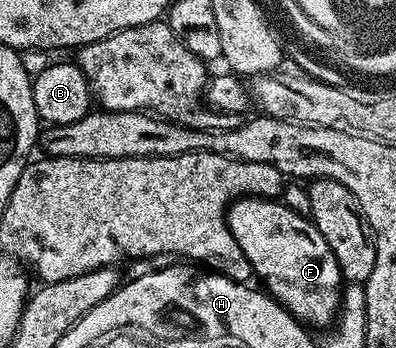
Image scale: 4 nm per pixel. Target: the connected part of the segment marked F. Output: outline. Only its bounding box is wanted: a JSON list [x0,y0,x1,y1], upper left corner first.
[228,196,342,330]

